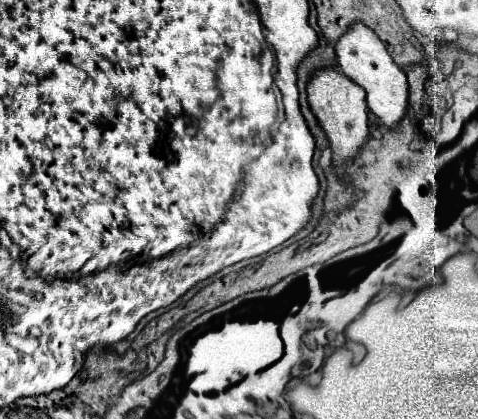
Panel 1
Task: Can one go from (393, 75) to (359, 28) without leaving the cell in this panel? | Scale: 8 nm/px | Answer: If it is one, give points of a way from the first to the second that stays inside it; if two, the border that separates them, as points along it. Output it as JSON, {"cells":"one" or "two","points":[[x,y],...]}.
{"cells":"one","points":[[373,53]]}

